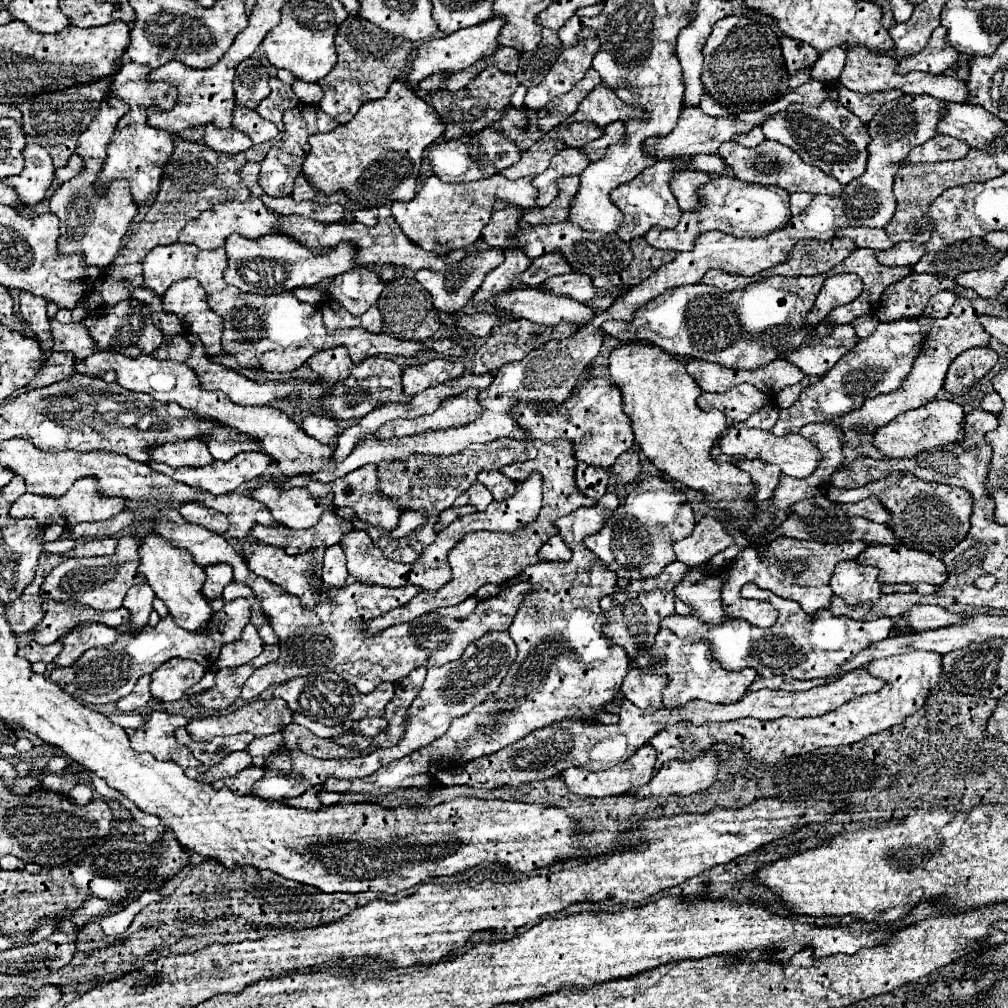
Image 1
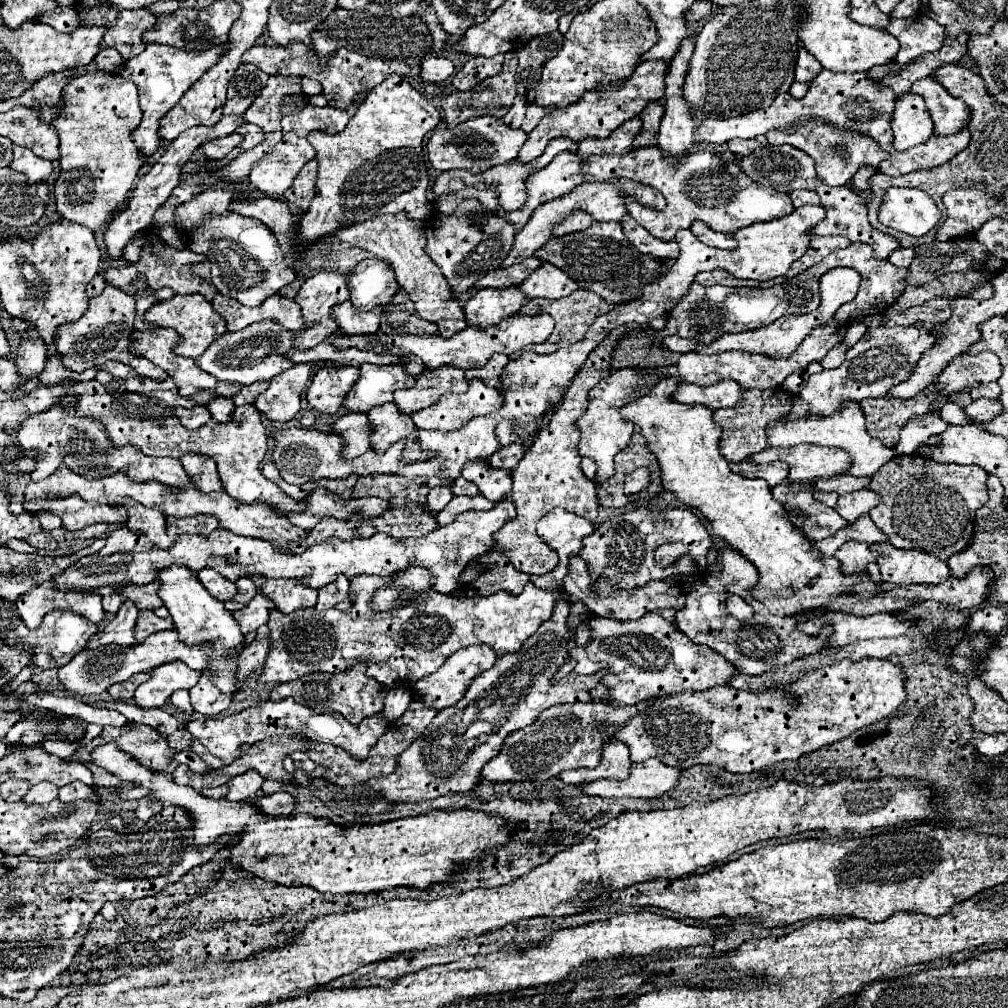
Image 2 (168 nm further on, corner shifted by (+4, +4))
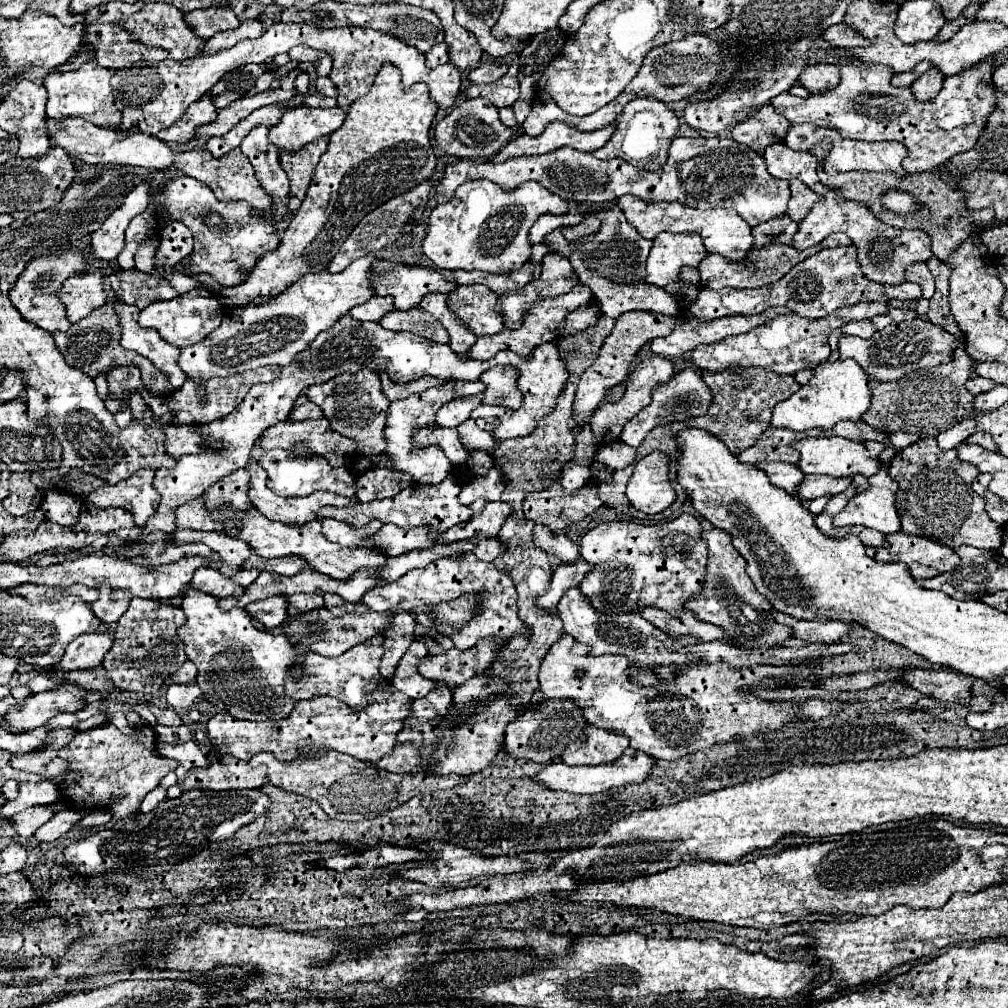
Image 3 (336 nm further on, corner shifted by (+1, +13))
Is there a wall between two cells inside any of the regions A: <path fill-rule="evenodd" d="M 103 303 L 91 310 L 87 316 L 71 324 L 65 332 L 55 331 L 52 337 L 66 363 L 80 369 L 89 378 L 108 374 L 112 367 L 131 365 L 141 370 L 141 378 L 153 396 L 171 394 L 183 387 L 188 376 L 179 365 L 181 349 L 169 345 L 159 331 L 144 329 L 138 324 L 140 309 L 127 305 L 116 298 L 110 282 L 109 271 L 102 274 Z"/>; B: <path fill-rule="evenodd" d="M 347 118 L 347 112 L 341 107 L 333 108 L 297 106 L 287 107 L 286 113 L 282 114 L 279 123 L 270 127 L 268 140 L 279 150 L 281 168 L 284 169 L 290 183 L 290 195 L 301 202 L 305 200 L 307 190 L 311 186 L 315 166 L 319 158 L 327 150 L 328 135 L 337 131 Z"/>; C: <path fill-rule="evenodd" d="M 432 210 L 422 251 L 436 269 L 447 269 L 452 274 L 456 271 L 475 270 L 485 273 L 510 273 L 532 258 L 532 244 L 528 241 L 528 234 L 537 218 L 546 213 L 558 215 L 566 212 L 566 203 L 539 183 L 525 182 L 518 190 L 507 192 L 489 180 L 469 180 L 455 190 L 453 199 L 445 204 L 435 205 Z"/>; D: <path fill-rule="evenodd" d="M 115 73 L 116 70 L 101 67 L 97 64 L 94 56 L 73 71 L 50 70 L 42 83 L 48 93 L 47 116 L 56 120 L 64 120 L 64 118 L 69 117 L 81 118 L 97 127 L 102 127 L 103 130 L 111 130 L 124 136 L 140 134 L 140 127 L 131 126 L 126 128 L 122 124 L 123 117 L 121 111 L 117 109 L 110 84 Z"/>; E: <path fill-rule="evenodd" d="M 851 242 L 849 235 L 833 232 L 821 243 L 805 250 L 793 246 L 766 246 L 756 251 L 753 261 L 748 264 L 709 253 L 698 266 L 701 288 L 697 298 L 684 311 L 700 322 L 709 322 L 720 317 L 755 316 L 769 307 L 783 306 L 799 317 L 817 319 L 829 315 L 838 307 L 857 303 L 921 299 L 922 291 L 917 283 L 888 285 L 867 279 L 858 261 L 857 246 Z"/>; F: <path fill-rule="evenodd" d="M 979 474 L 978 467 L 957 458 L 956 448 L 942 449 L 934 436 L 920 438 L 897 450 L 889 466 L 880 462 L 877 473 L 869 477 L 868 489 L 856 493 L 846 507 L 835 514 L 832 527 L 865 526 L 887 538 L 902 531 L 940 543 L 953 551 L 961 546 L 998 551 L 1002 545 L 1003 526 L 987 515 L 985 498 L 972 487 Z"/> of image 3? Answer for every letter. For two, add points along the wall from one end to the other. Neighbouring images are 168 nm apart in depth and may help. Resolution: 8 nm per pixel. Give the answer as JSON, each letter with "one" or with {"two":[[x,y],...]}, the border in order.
{"A":{"two":[[119,301],[115,305],[121,330],[119,343],[151,361],[165,374],[174,389]]},"B":{"two":[[327,136],[320,136],[295,153],[280,152]]},"C":"one","D":"one","E":{"two":[[851,243],[814,252],[797,262],[780,278],[763,286],[701,287]]},"F":{"two":[[888,466],[888,474],[898,485],[894,495],[894,506],[898,515],[900,530]]}}

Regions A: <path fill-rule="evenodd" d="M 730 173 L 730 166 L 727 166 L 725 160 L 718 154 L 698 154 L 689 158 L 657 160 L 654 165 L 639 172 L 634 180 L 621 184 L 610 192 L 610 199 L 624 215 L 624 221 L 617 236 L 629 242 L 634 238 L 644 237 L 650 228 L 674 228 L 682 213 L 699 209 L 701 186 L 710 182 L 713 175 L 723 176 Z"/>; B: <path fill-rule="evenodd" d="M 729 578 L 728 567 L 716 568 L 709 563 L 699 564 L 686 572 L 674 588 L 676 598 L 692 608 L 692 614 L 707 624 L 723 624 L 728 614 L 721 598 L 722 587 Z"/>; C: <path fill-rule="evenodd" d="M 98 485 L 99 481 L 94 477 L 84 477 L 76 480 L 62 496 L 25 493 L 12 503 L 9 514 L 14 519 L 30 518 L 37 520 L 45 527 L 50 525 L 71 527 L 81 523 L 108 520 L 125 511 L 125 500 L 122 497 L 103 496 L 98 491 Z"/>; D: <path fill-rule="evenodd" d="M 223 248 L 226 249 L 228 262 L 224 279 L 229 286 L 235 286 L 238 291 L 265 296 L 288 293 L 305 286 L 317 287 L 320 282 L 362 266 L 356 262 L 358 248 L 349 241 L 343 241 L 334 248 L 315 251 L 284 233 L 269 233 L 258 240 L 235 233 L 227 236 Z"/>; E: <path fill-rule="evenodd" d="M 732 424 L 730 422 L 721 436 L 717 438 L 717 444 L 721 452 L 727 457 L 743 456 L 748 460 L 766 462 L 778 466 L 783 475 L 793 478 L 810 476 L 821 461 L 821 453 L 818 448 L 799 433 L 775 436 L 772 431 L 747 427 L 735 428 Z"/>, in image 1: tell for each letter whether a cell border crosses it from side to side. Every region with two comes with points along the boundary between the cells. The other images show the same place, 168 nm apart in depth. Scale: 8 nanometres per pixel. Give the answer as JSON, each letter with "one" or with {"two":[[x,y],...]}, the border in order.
{"A":{"two":[[711,176],[703,171],[683,168],[671,178],[669,181],[671,192],[683,212]]},"B":"one","C":"one","D":"one","E":"one"}

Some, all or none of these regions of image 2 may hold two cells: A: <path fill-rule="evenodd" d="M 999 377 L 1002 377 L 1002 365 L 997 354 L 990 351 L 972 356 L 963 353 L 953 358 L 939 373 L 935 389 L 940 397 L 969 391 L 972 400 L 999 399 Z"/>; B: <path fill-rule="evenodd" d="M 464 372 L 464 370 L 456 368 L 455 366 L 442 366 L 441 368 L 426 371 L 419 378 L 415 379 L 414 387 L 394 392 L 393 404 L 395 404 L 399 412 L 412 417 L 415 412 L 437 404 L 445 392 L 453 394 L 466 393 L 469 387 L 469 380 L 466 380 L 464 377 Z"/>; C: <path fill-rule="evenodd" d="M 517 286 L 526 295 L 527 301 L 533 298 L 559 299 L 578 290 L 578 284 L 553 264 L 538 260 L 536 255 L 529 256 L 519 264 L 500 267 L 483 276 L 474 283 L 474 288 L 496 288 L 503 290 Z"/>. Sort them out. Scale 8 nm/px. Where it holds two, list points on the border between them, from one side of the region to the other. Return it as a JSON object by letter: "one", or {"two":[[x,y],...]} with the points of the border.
{"A":{"two":[[996,381],[979,383],[968,390]]},"B":"one","C":{"two":[[543,263],[536,267],[518,286]]}}

